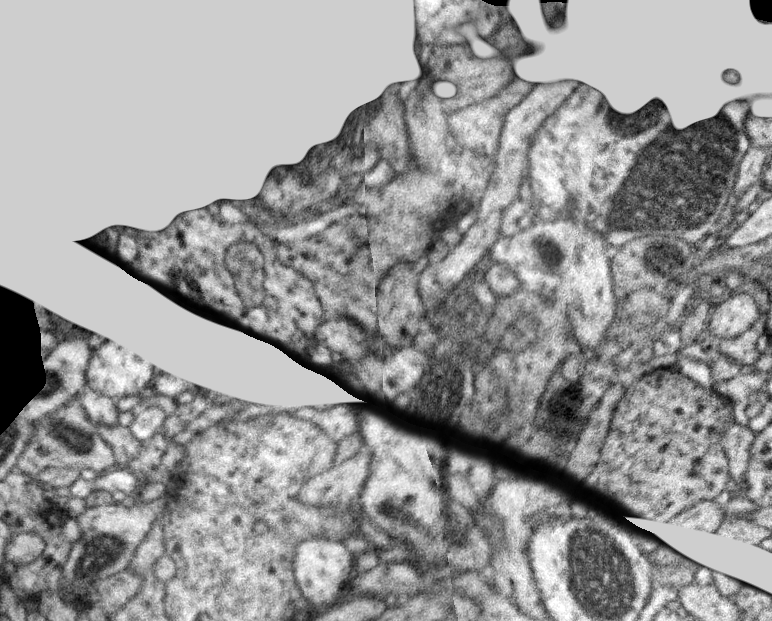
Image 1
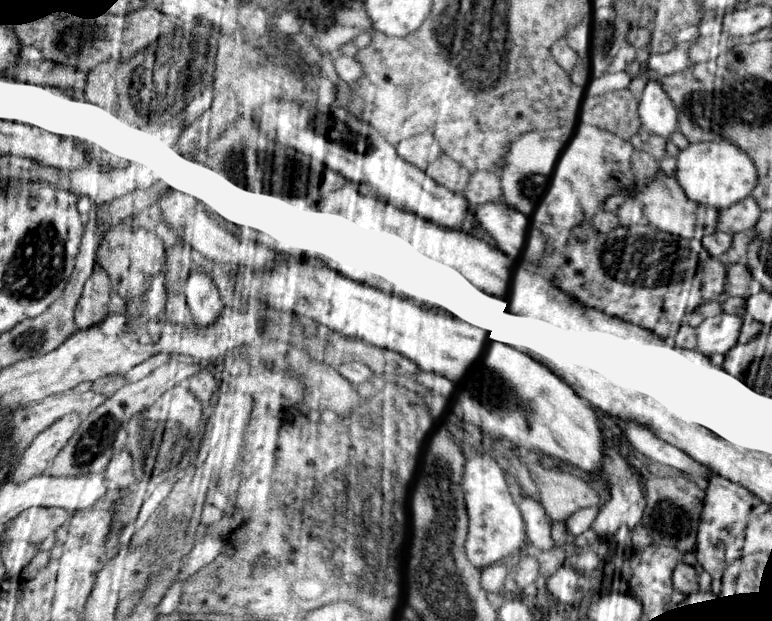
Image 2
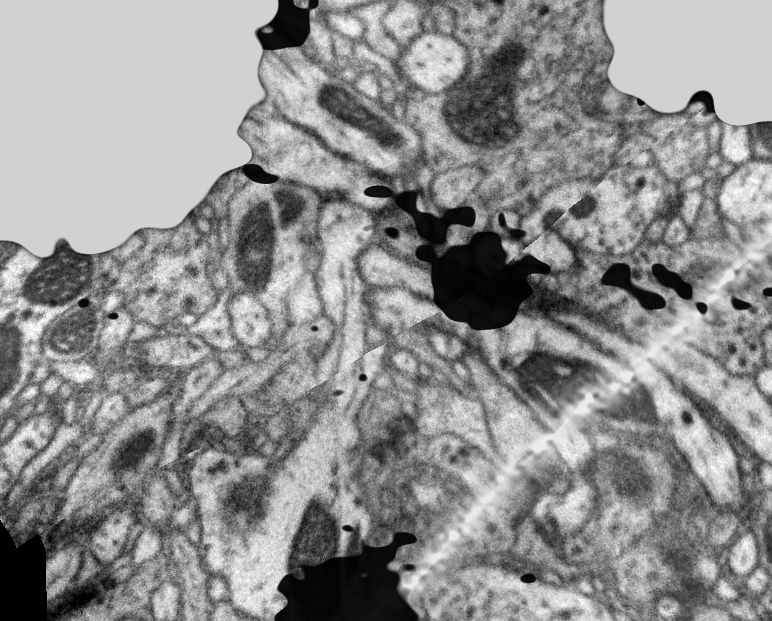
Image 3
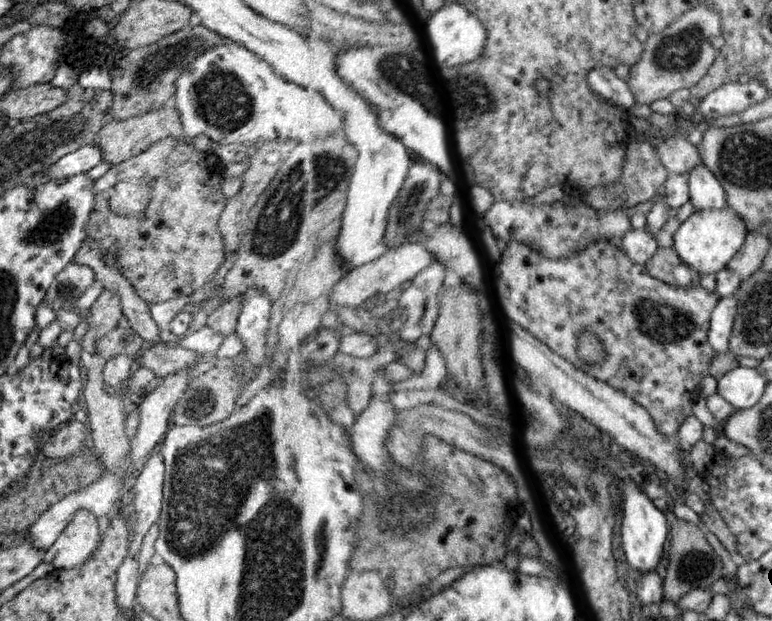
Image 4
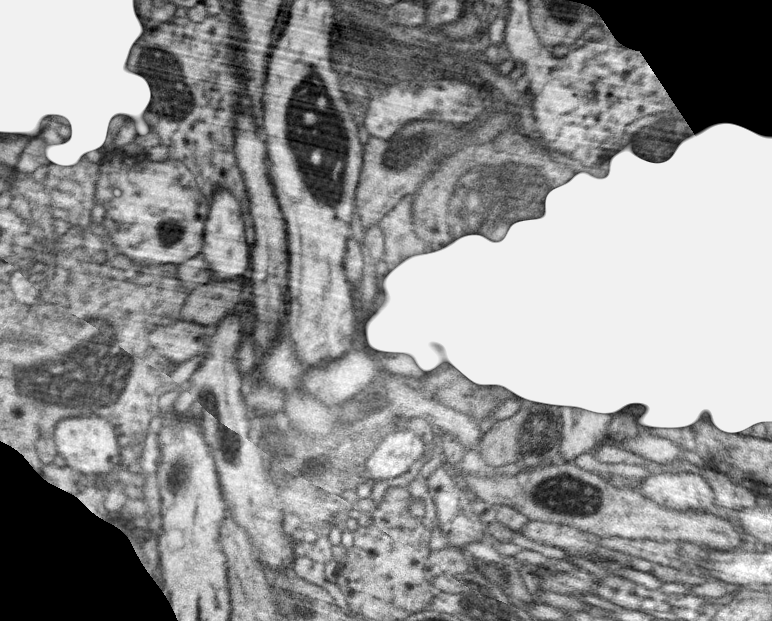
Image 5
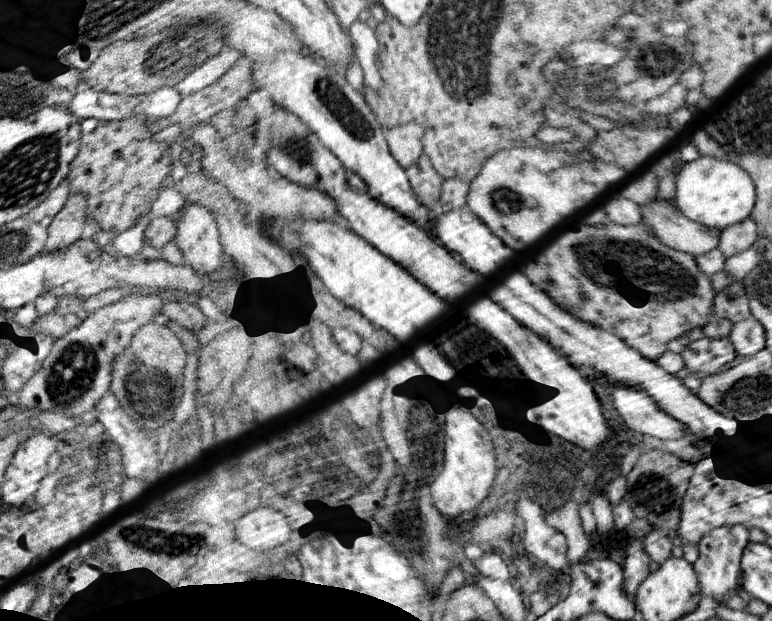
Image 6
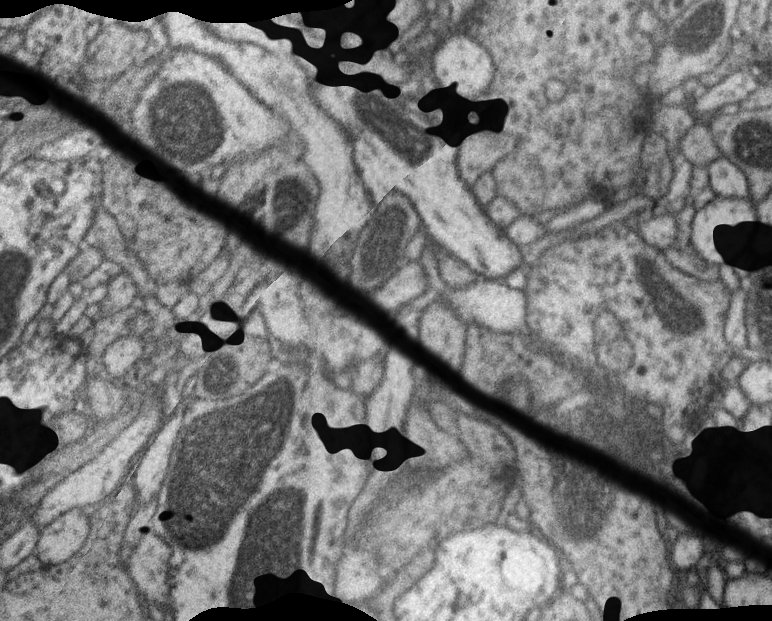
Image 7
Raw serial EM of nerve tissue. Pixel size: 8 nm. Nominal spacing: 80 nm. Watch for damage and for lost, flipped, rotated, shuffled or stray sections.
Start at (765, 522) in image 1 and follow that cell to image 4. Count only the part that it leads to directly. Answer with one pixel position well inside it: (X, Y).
(82, 162)

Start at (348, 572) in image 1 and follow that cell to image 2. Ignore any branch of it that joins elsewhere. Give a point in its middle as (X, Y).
(401, 6)

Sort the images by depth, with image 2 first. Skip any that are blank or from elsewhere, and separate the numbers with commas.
2, 6, 5, 3, 4, 7, 1

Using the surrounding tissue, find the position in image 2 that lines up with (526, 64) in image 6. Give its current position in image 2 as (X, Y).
(534, 51)

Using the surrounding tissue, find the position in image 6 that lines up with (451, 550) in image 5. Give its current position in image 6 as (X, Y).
(67, 253)

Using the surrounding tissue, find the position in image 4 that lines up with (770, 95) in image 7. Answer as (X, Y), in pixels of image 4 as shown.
(755, 109)

